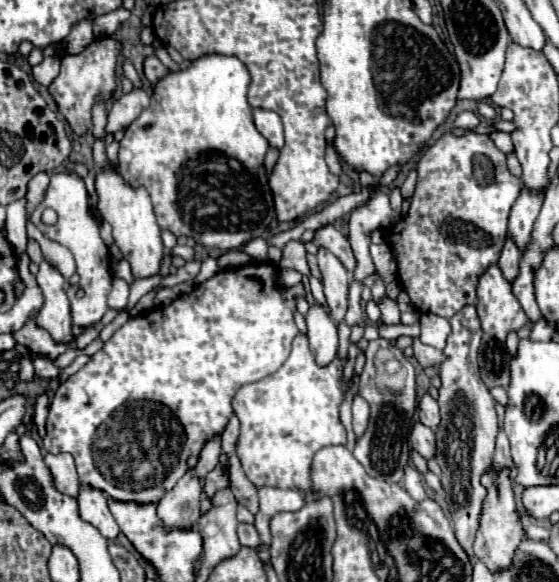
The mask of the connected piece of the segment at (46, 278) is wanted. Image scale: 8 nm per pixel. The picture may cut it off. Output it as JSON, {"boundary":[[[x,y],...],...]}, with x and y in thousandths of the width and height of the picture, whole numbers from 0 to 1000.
{"boundary":[[[75,447],[64,481],[79,505],[79,522],[61,546],[64,560],[86,567],[97,584],[107,588],[129,584],[125,574],[129,546],[125,546],[125,519],[114,502],[114,485],[118,485],[114,474],[89,450]]]}

